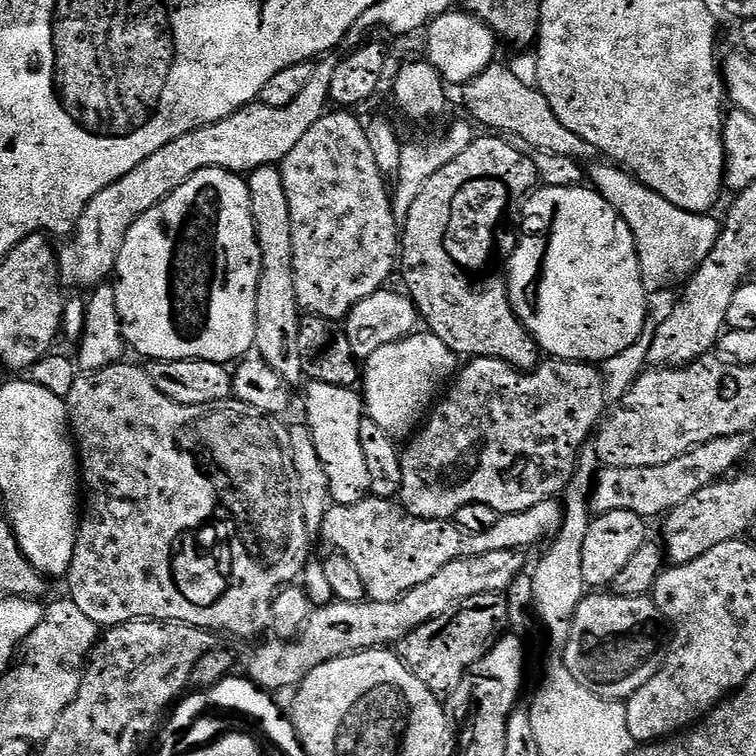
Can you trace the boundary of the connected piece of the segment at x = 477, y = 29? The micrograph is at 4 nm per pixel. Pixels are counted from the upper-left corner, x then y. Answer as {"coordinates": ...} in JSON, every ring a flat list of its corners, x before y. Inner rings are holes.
{"coordinates":[[453,10,440,15,438,19,432,20,431,24,428,25,426,35,428,35,426,38,426,48,428,50,428,56,426,56,427,63,434,65,436,72,450,86,452,84,465,86,482,74,492,63,495,63,498,46,500,47,499,37,493,29,467,10]]}

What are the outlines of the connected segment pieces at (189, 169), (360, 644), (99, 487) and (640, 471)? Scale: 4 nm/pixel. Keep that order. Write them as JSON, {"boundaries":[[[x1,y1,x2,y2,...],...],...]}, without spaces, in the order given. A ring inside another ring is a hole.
{"boundaries":[[[332,58,321,59,313,67,310,82,303,88,302,95,290,102,290,106,275,108,259,102,248,104,232,116,198,130,190,130,190,134,174,138,174,142,166,142,162,150,138,162,130,174,103,188,86,206,82,218,76,223,75,232,63,241,64,249,59,249,60,283,68,290,92,290,105,283,116,271,118,254,122,250,122,242,126,242,130,226,134,226,134,222,138,222,146,210,158,206,158,202,166,199,179,184,186,182,198,170,221,168,227,172,247,174,256,168,280,165,286,154,298,146,310,126,314,126,314,122,318,122,329,107,330,78,334,78,336,63]],[[493,550,491,554,458,558,442,566,434,578,422,586,416,586,394,602,378,602,367,598,362,602,333,599,329,604,313,607,300,634,292,640,271,638,260,642,265,644,253,650,248,660,247,679,265,692,277,694,283,688,295,689,308,677,310,670,318,666,355,652,399,645,414,630,449,615,470,598,478,598,478,594,507,593,507,588,519,578,524,568,524,556,523,551]],[[119,362,97,372,77,375,66,397,70,436,76,446,82,473,82,515,79,517,76,529,74,558,70,562,66,577,67,595,87,618,105,629,114,628,118,624,125,624,131,620,167,620,177,624,189,624,195,628,206,628,209,632,217,634,229,632,230,635,241,636,244,640,250,639,251,636,263,637,265,635,263,632,268,632,272,627,271,610,276,596,281,589,301,579,305,565,310,559,310,553,308,553,310,535,303,520,298,478,295,474,294,459,291,458,289,425,283,424,283,419,259,412,235,398,229,398,223,404,203,404,202,406,179,404,166,398,166,394,162,394,162,390,154,386,154,382,143,367,135,368,134,365,126,363],[209,520,225,523,222,530,230,536,230,542,233,543,233,565,228,573,230,583,221,601,202,603,195,596,190,597,172,586,174,573,171,571,170,559,172,548,183,541,186,530,196,527,200,521]],[[747,435,714,439,682,454,682,458,674,458,674,462,666,462,666,466,601,467,595,480,595,511,603,514,614,510,626,510,645,518,663,517,678,506,682,506,686,498,694,498,698,490,735,473,741,467,739,464,743,462,744,455,748,452,748,439]]]}

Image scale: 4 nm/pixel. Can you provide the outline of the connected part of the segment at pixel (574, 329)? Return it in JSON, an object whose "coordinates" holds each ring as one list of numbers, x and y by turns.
{"coordinates":[[540,186,531,193,524,208,524,237,520,245,512,252,512,257,506,260,506,275,508,277,508,297,512,303,514,314,524,323,526,330,540,345,541,353,558,360,575,360,577,362,603,362,615,355,622,354,626,349,637,343,644,332,644,323,648,320,648,301,650,295,643,286,642,270,640,269,639,250,636,247,635,236,630,226,612,208,610,202,598,193,592,186,573,188,550,188]]}

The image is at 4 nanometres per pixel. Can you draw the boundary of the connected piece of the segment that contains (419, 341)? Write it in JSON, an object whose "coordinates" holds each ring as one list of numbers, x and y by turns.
{"coordinates":[[427,330,405,336,390,346,382,346,382,350,374,350,362,368,362,399,367,419,378,422,378,426,393,438,411,437,457,371,456,353]]}

